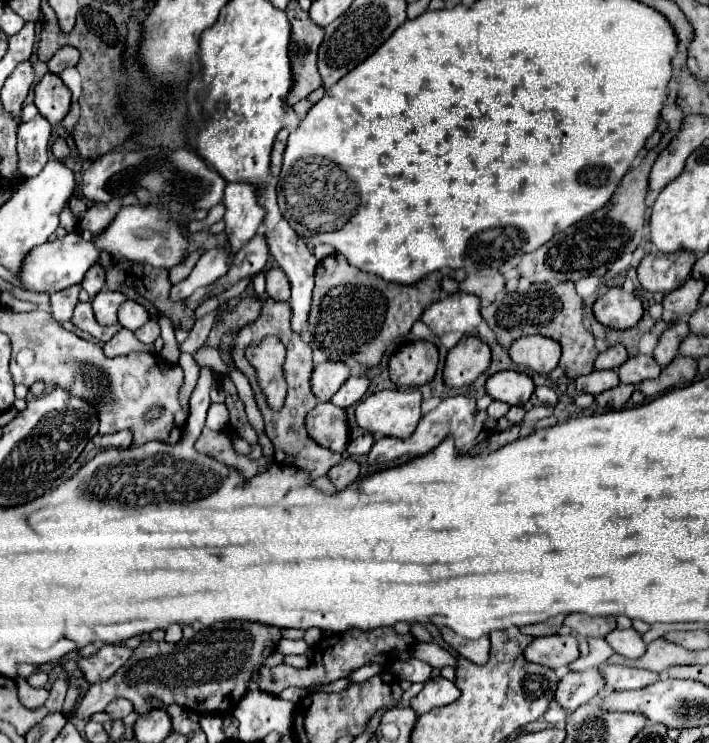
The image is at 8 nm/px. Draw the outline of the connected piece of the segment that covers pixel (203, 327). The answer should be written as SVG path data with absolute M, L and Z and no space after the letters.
M210 312L206 316L198 318L196 324L194 324L194 328L188 332L188 338L180 344L180 350L182 352L190 352L190 354L194 354L196 350L200 350L204 346L206 338L208 338L210 330L212 330L214 320L216 320L216 312Z

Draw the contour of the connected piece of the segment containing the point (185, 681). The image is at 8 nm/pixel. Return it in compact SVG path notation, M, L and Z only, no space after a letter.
M252 624L250 636L248 628L206 628L196 632L192 640L180 640L178 644L146 640L132 652L132 668L128 662L110 680L88 688L72 712L72 720L88 720L92 714L104 712L114 698L128 698L138 714L152 710L150 698L160 700L164 706L186 706L186 710L198 714L228 714L246 694L252 672L262 666L264 650L278 644L280 632L264 624Z

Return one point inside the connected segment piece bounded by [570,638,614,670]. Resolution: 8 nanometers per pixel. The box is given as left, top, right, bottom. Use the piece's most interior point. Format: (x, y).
(600, 651)

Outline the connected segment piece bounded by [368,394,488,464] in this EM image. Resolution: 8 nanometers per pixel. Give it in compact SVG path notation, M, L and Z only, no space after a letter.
M450 396L446 400L442 400L432 412L424 414L422 420L418 422L416 430L412 436L408 438L392 438L392 436L382 436L380 440L374 442L372 446L372 452L368 454L368 462L374 464L374 462L388 462L388 460L398 460L402 456L422 456L430 450L434 450L448 434L454 436L456 440L456 448L458 452L466 454L470 452L476 442L478 442L478 436L484 432L486 428L486 420L488 420L488 414L486 410L478 410L476 406L476 398L472 396Z

